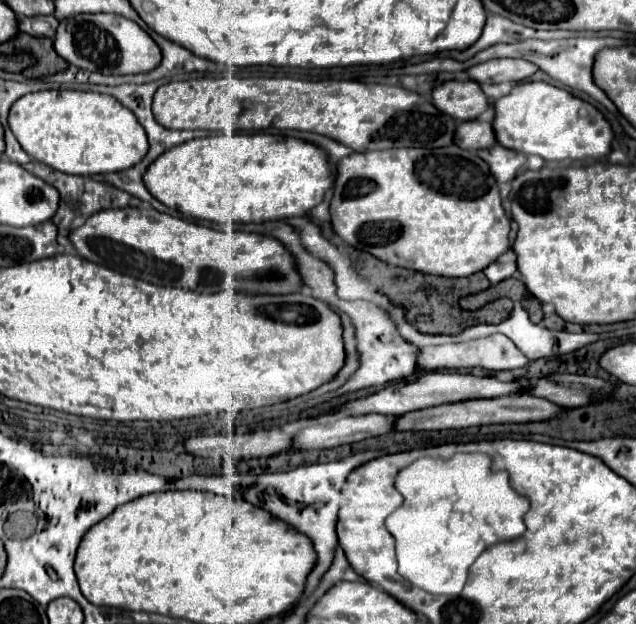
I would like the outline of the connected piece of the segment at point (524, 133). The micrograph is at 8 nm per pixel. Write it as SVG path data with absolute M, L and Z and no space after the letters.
M545 82L517 84L507 96L493 102L495 138L501 146L523 154L537 154L547 162L555 160L601 160L611 152L613 132L603 114L569 94L563 88Z

